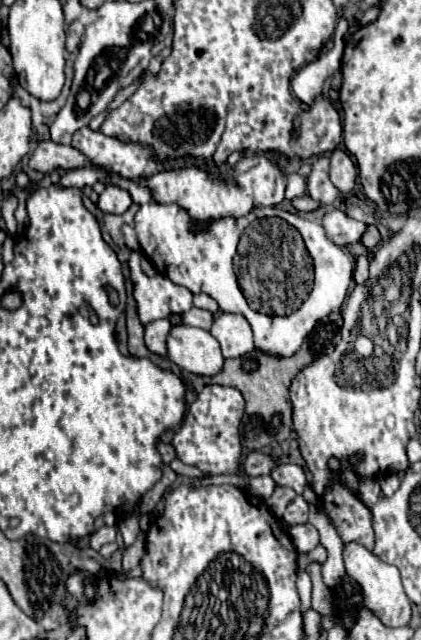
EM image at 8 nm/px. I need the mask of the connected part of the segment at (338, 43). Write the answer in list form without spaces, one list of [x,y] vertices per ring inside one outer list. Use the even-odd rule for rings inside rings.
[[[339,17],[334,32],[333,48],[325,54],[321,54],[315,62],[307,64],[305,68],[301,68],[293,80],[291,80],[291,88],[293,94],[299,100],[303,100],[307,106],[311,106],[319,96],[321,96],[321,88],[323,88],[323,80],[327,76],[331,76],[335,70],[341,68],[341,58],[345,49],[344,34],[348,31],[349,25],[344,17]]]

